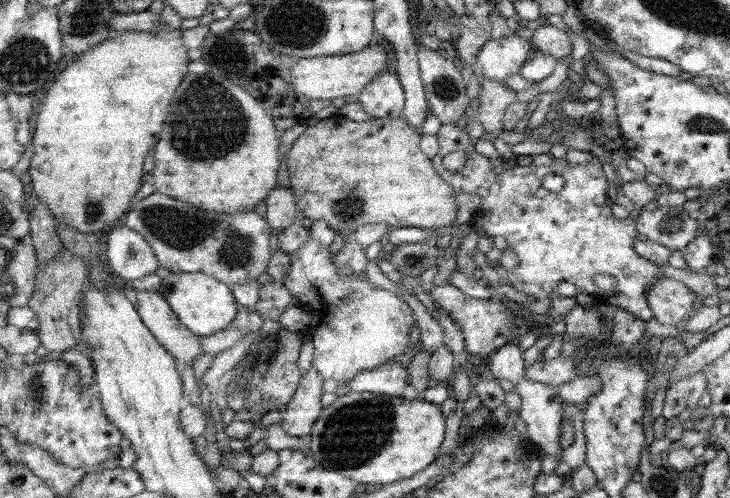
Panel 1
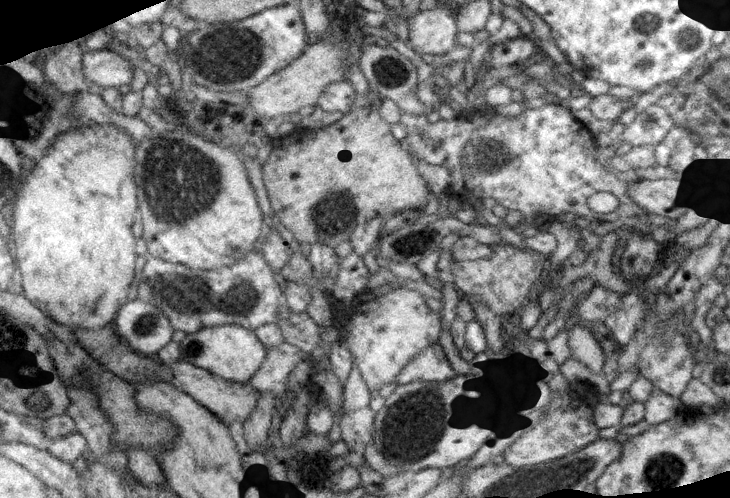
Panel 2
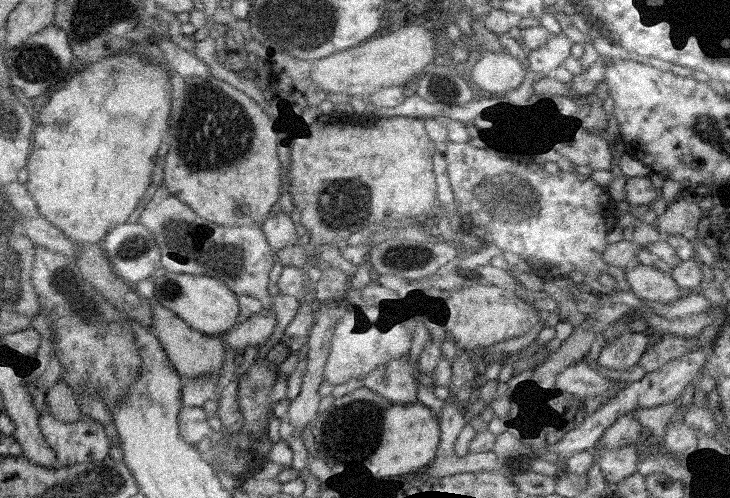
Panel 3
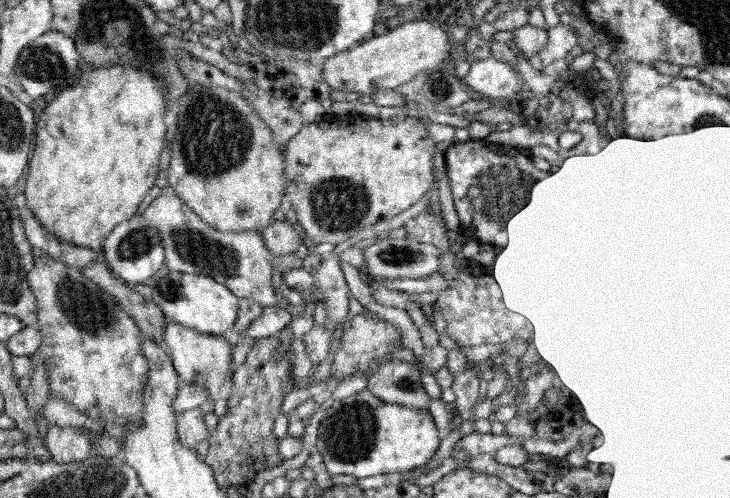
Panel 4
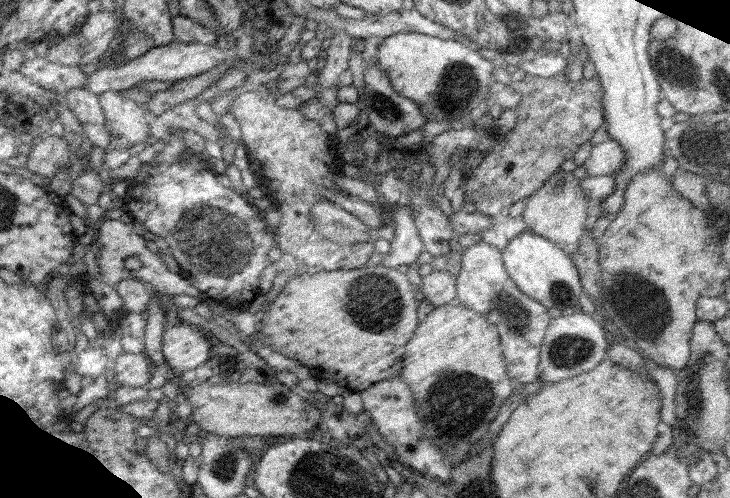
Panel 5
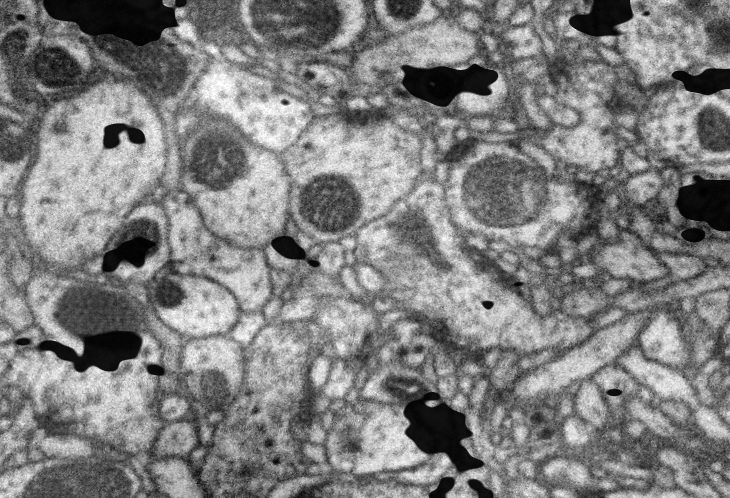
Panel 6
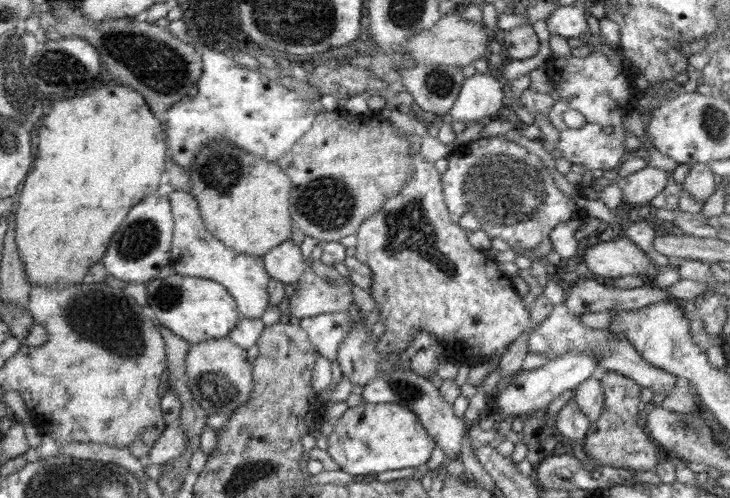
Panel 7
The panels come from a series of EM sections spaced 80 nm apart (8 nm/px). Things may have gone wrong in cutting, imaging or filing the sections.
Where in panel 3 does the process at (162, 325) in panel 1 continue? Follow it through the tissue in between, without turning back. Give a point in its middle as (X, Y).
(194, 354)

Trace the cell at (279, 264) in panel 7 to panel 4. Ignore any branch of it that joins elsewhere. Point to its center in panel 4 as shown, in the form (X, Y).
(281, 238)

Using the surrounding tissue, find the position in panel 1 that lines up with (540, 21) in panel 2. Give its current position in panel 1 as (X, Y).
(603, 89)

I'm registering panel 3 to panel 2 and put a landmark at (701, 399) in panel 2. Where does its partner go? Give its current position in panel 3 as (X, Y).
(636, 497)

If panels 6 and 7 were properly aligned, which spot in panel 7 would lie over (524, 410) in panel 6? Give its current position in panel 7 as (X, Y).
(524, 410)

